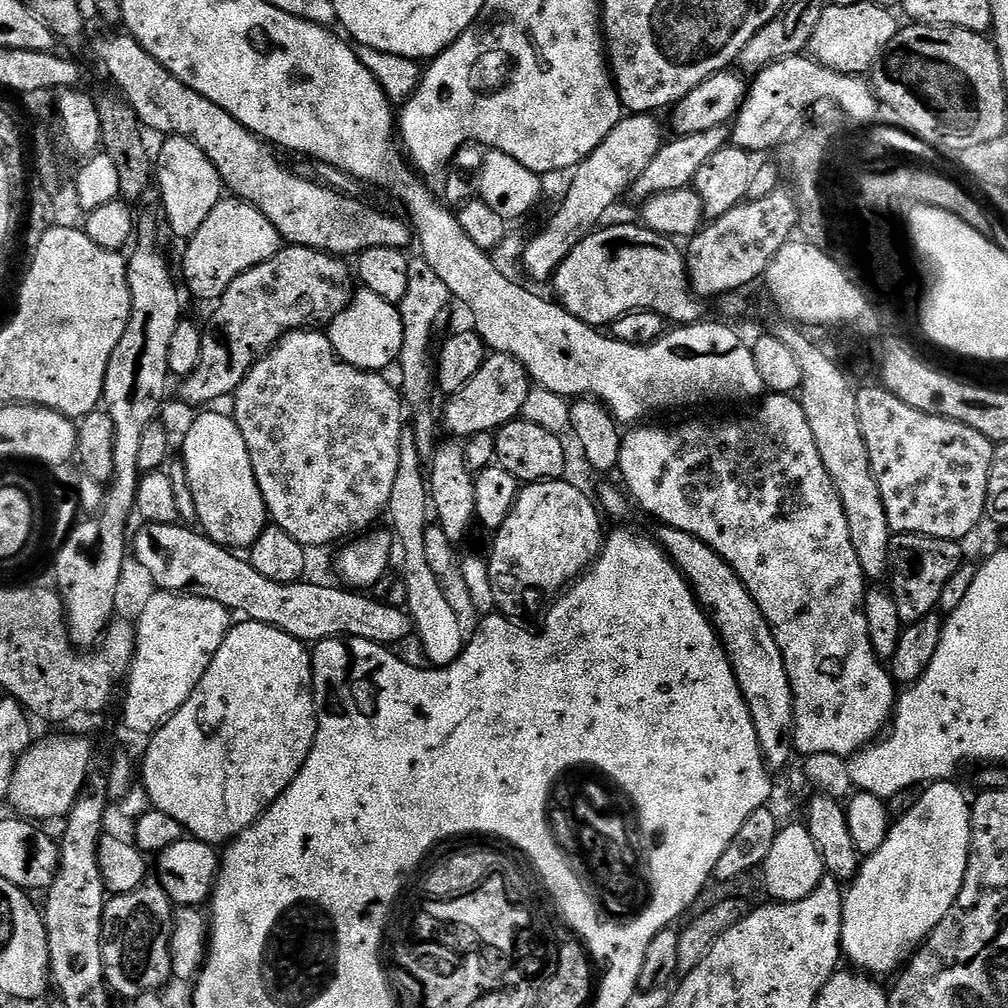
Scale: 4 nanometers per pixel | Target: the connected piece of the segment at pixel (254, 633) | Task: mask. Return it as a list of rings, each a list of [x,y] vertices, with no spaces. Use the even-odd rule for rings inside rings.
[[[244,618],[239,622],[241,624],[233,623],[229,627],[222,646],[218,646],[218,654],[214,654],[214,662],[210,662],[206,674],[202,674],[202,682],[198,682],[194,694],[190,694],[186,706],[182,706],[178,714],[171,716],[157,732],[152,733],[147,741],[148,749],[144,752],[142,787],[150,794],[152,808],[162,814],[170,814],[170,818],[181,824],[191,839],[201,840],[213,846],[227,845],[241,836],[286,791],[298,770],[302,770],[316,737],[316,697],[312,695],[312,653],[309,645],[257,620]]]

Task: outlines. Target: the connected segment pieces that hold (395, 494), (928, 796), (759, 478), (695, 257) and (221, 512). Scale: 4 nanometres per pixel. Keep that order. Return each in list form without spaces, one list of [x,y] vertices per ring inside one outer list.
[[[404,427],[398,454],[398,475],[394,477],[394,487],[390,490],[386,520],[392,523],[390,528],[398,541],[399,551],[400,548],[404,551],[402,582],[406,586],[408,599],[406,611],[414,625],[415,635],[420,638],[428,664],[443,666],[452,664],[466,651],[466,632],[464,636],[460,616],[456,613],[451,598],[444,593],[444,588],[440,585],[443,584],[441,577],[436,576],[434,570],[430,570],[426,559],[426,530],[430,526],[430,489],[425,466],[418,454],[414,428]]]
[[[938,780],[923,789],[920,801],[888,829],[886,842],[873,856],[861,863],[859,872],[844,896],[844,921],[840,947],[849,965],[868,974],[892,972],[908,963],[916,949],[946,918],[950,906],[962,890],[968,869],[968,851],[972,837],[972,805],[970,796],[952,780]]]
[[[768,394],[759,401],[759,404],[760,409],[753,416],[748,416],[745,420],[728,420],[725,424],[707,424],[704,420],[692,420],[689,424],[678,425],[677,428],[633,427],[623,433],[620,441],[618,472],[624,475],[623,487],[635,503],[637,500],[654,519],[660,520],[656,522],[661,525],[677,528],[686,534],[694,534],[702,538],[706,546],[713,548],[735,570],[738,578],[742,578],[746,590],[750,590],[754,602],[758,602],[758,610],[762,610],[766,622],[772,627],[772,633],[778,642],[778,650],[782,650],[782,658],[786,662],[786,674],[792,683],[796,723],[795,751],[799,755],[801,752],[801,757],[804,758],[816,754],[834,754],[851,758],[856,753],[863,752],[889,727],[896,711],[898,688],[889,669],[874,654],[864,613],[866,577],[858,562],[858,554],[854,554],[854,542],[850,542],[850,526],[846,526],[846,510],[842,510],[838,490],[834,490],[834,482],[830,482],[830,474],[826,474],[826,466],[822,466],[822,457],[818,455],[818,445],[814,442],[810,422],[806,422],[806,413],[803,412],[799,399],[792,394]]]
[[[777,190],[766,198],[745,199],[726,214],[705,223],[686,244],[688,282],[701,298],[739,293],[767,273],[770,262],[793,239],[799,222],[796,198],[791,191]]]
[[[204,410],[184,436],[184,473],[193,491],[197,521],[208,539],[229,550],[251,549],[253,542],[269,527],[268,507],[258,490],[246,438],[231,415]]]

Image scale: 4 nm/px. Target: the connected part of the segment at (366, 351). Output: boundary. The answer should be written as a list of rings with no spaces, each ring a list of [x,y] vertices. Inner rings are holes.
[[[361,287],[352,300],[327,325],[326,335],[334,350],[350,366],[367,372],[383,373],[397,363],[399,351],[402,350],[402,318],[397,305],[378,298],[369,288]]]

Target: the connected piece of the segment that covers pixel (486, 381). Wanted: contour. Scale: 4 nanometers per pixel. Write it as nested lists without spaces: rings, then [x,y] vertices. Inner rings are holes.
[[[501,352],[489,355],[482,370],[462,386],[454,395],[447,397],[448,405],[442,408],[442,428],[452,438],[467,438],[479,432],[495,433],[502,425],[517,419],[523,413],[524,403],[534,387],[528,371],[513,356]]]

